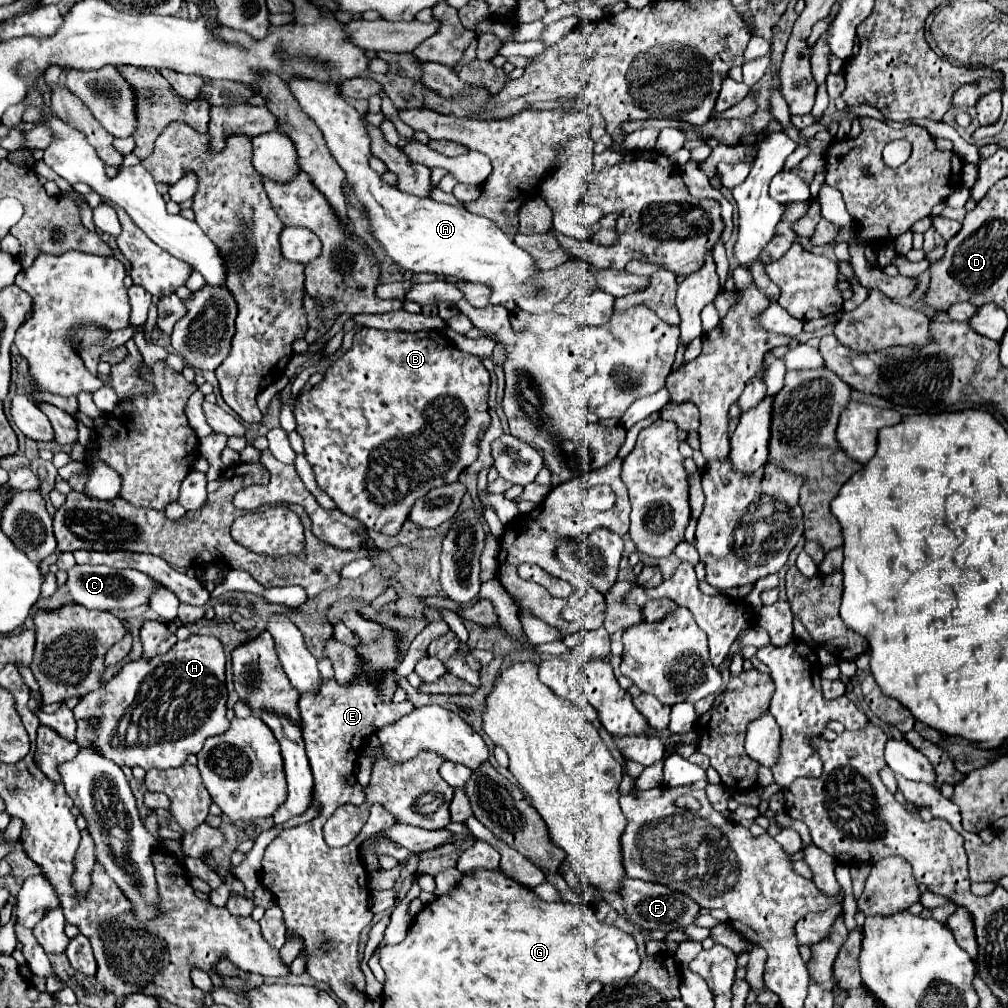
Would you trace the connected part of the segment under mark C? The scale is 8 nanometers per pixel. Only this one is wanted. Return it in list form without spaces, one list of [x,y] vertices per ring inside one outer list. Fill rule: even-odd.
[[[74,565],[68,571],[68,583],[72,597],[76,603],[86,609],[134,609],[148,603],[150,591],[156,585],[156,579],[140,573],[136,569],[112,569],[106,565]]]

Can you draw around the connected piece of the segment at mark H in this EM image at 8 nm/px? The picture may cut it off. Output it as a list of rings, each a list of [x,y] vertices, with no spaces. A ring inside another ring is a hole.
[[[190,635],[184,641],[178,641],[168,653],[156,655],[152,659],[136,659],[130,663],[124,663],[120,671],[110,679],[104,681],[100,689],[92,691],[90,695],[84,695],[80,703],[74,707],[74,719],[78,723],[76,729],[76,743],[80,747],[86,747],[94,741],[100,755],[106,759],[112,759],[120,767],[142,767],[142,769],[172,769],[186,763],[190,753],[198,753],[204,745],[204,741],[212,735],[220,735],[224,729],[228,729],[226,719],[226,683],[224,683],[224,665],[226,655],[222,649],[222,643],[216,637],[202,637],[202,635]],[[96,717],[98,727],[92,735],[90,719]],[[124,717],[130,717],[130,725],[126,733],[120,733],[120,721]]]

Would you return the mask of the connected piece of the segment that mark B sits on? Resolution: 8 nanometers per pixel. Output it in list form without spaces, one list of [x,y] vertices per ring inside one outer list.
[[[360,329],[354,335],[352,347],[334,363],[328,367],[324,379],[314,385],[310,391],[302,391],[296,397],[294,403],[294,419],[296,419],[296,431],[300,433],[300,437],[304,439],[304,457],[308,459],[308,463],[314,469],[316,475],[316,483],[318,487],[328,493],[338,509],[354,519],[358,519],[368,531],[380,531],[386,535],[396,535],[414,501],[424,497],[430,489],[440,487],[444,483],[454,483],[458,481],[460,473],[478,459],[478,443],[484,435],[484,431],[490,425],[490,415],[488,415],[488,387],[490,387],[490,373],[486,371],[486,367],[482,365],[482,361],[470,353],[462,353],[458,351],[442,331],[418,331],[418,333],[406,333],[406,331],[380,331],[380,329]]]

